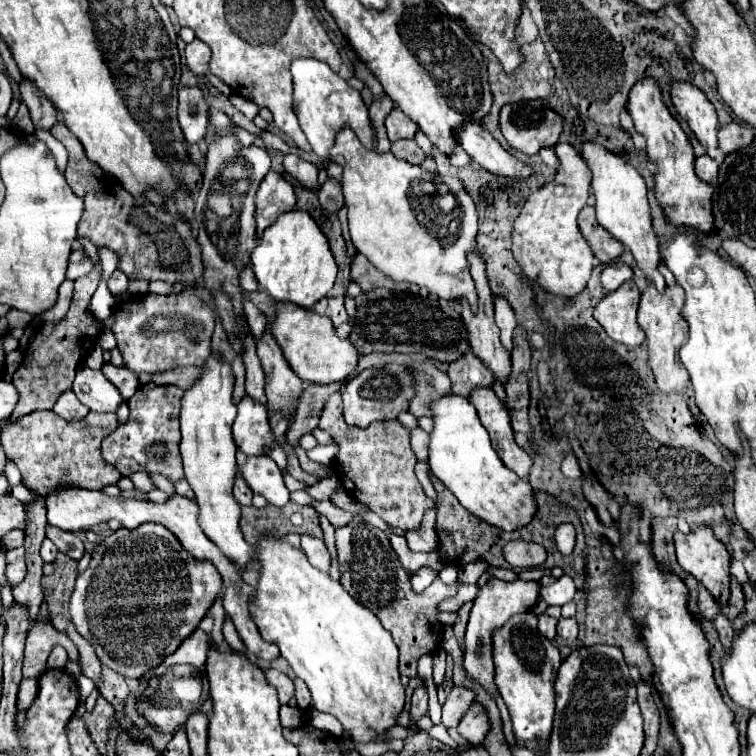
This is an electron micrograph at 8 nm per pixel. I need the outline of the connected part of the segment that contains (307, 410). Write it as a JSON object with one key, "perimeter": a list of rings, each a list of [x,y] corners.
{"perimeter":[[[348,380],[336,382],[336,384],[306,384],[306,388],[304,388],[304,400],[300,400],[300,408],[296,412],[296,420],[292,422],[292,428],[286,434],[286,440],[290,444],[296,444],[300,436],[312,432],[318,426],[320,412],[324,408],[324,404],[346,382]]]}

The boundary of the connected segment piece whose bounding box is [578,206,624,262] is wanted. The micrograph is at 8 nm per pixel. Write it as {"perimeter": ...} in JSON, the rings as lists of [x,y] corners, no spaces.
{"perimeter":[[[586,206],[586,208],[580,212],[578,224],[580,224],[582,236],[588,240],[594,256],[596,256],[600,262],[614,262],[616,258],[622,256],[624,246],[622,246],[614,236],[610,236],[610,232],[608,232],[606,228],[602,228],[602,226],[596,222],[596,214],[594,214],[594,208],[592,208],[592,206]]]}

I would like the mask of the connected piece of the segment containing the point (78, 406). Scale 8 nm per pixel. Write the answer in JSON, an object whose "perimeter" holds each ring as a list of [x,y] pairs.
{"perimeter":[[[68,390],[68,392],[64,392],[58,400],[56,400],[56,404],[54,404],[54,408],[52,408],[58,416],[62,416],[64,420],[82,420],[90,410],[78,400],[78,396],[72,392],[72,390]]]}

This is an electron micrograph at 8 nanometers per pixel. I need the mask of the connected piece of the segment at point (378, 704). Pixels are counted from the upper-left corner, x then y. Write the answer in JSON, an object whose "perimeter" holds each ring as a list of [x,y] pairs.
{"perimeter":[[[262,536],[254,546],[254,560],[260,564],[258,584],[250,602],[252,620],[262,638],[280,648],[280,656],[288,660],[294,674],[302,678],[312,692],[312,706],[340,720],[346,732],[358,742],[384,738],[384,732],[396,724],[396,716],[404,708],[404,686],[398,672],[398,648],[380,620],[330,578],[328,572],[314,568],[302,548],[294,548],[276,536]]]}

